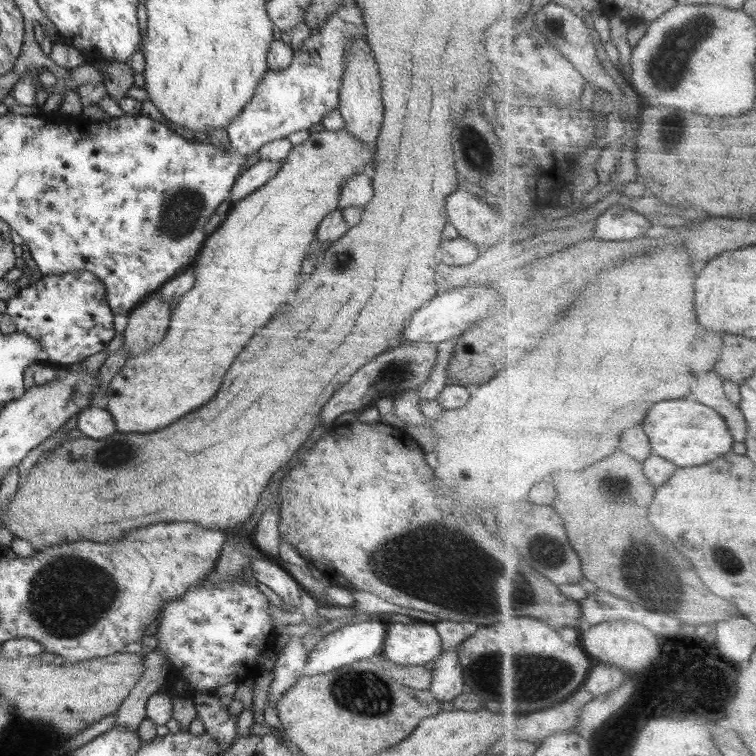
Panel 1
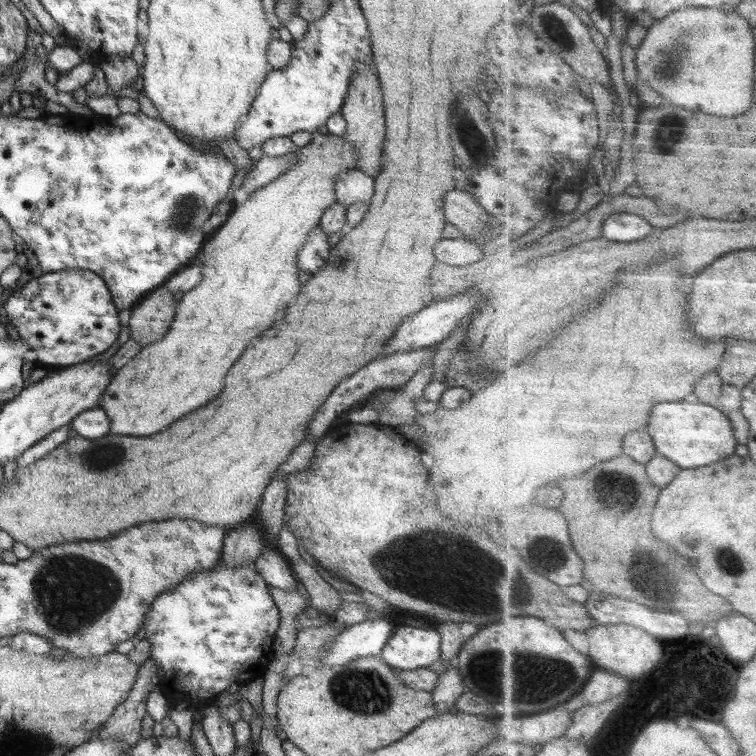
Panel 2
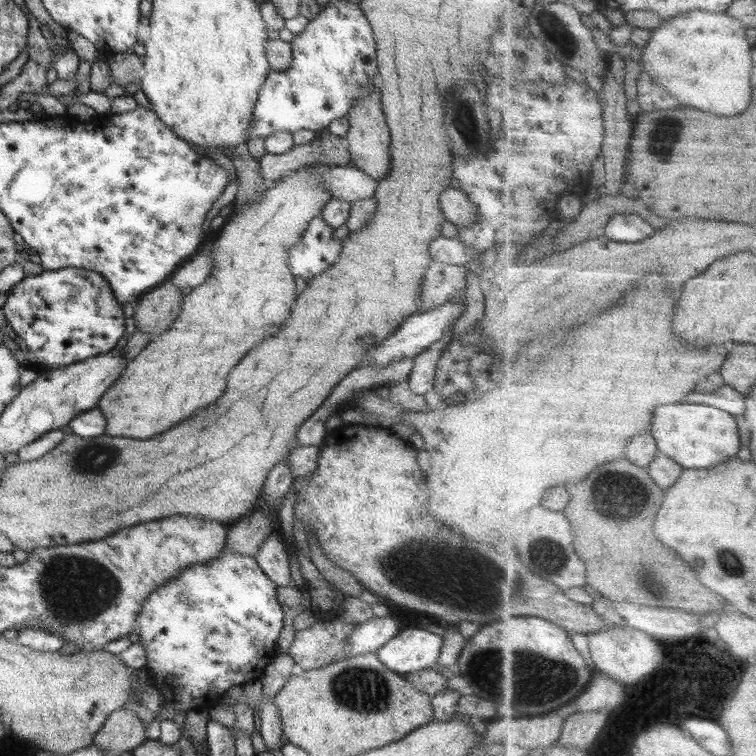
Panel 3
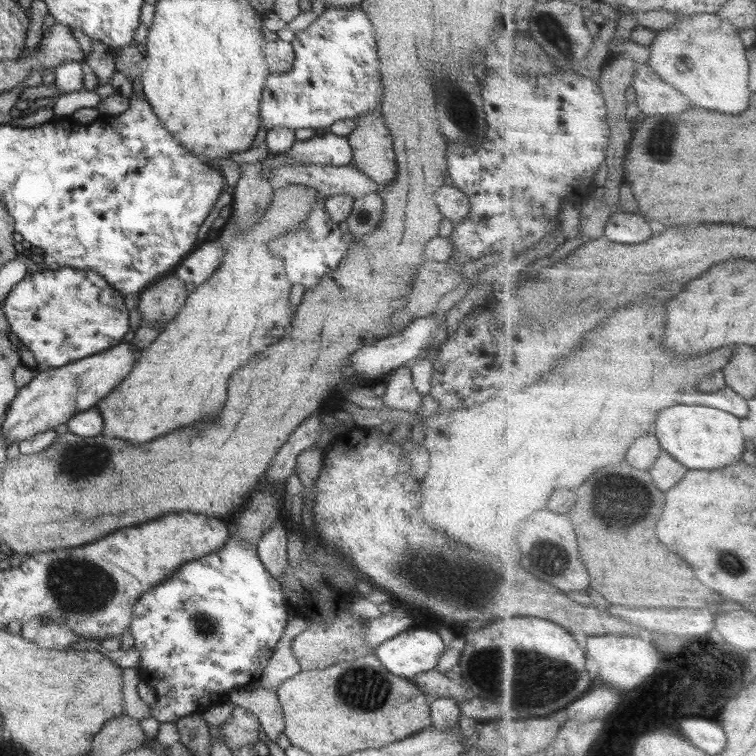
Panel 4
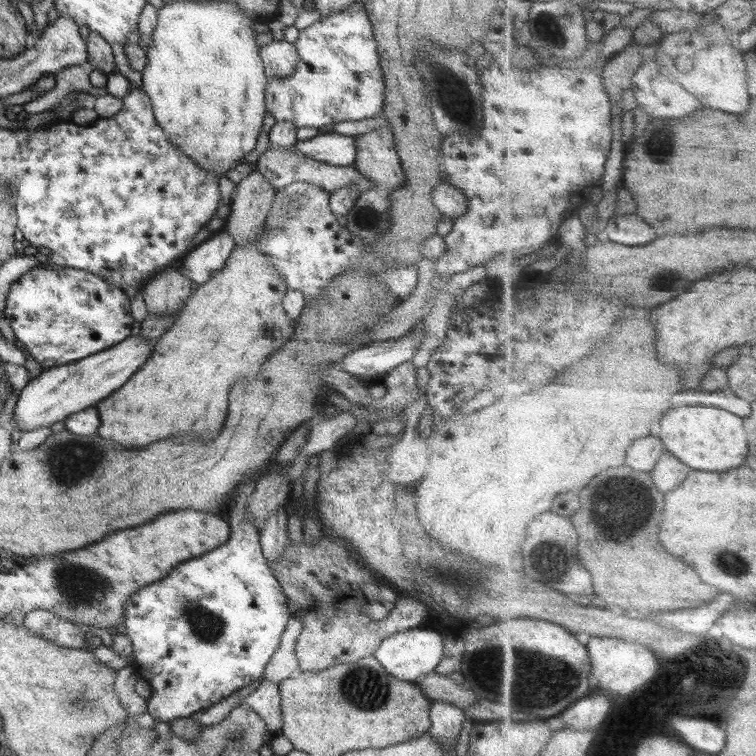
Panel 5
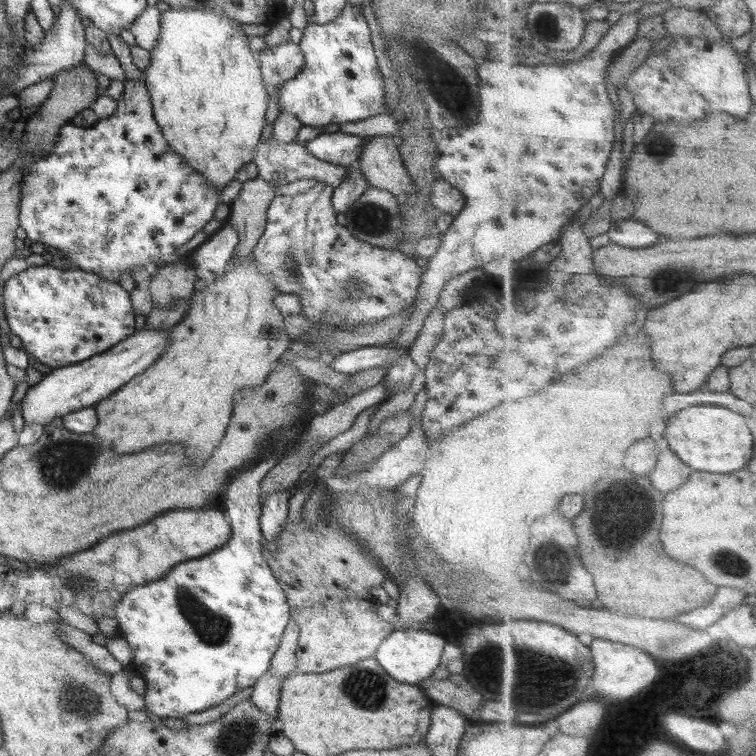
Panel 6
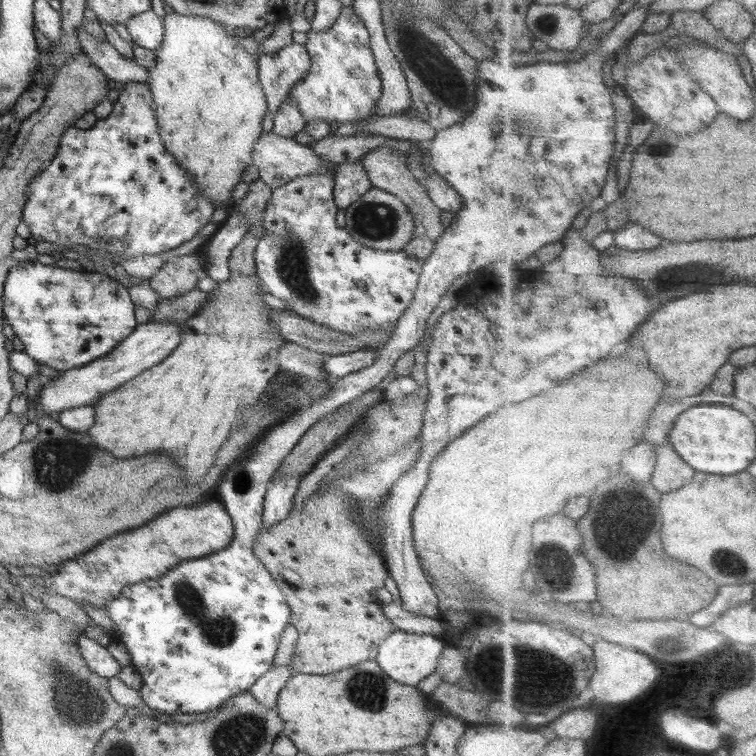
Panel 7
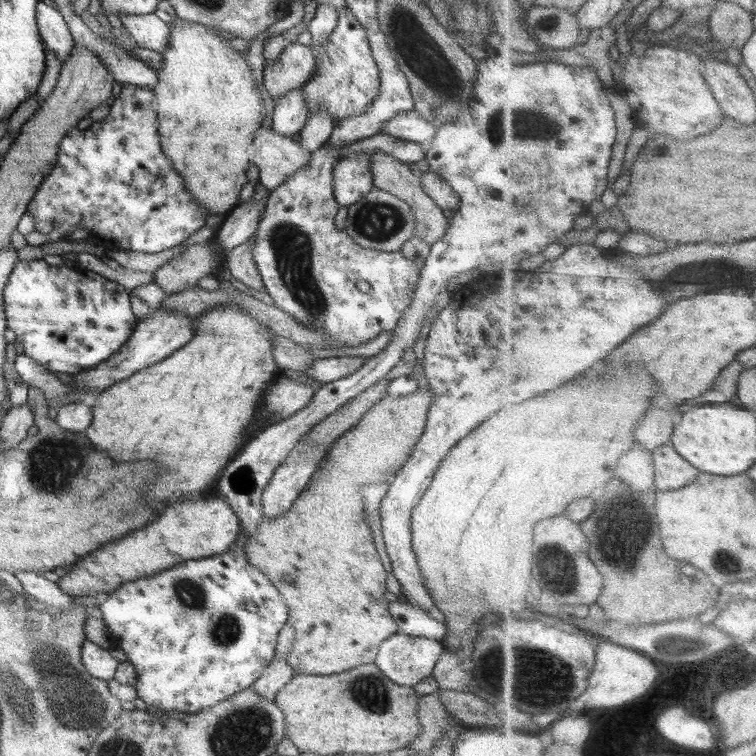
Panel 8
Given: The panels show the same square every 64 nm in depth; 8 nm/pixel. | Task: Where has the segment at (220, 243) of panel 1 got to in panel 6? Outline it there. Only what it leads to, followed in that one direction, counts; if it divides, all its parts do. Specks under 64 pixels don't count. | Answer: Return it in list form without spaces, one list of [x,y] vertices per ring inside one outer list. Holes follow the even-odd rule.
[[[252,252],[252,260],[246,262],[238,262],[236,257],[231,260],[230,270],[216,278],[211,283],[207,283],[205,287],[196,290],[191,296],[191,303],[189,304],[187,313],[184,318],[176,323],[169,334],[169,345],[165,351],[156,359],[154,364],[151,364],[144,372],[135,376],[130,382],[127,382],[119,391],[113,392],[110,396],[106,397],[104,401],[94,406],[94,411],[98,417],[97,427],[91,432],[95,434],[98,439],[102,440],[104,444],[108,444],[112,450],[120,450],[120,452],[140,452],[144,448],[156,446],[156,444],[166,444],[166,442],[178,442],[190,448],[190,452],[194,454],[196,462],[204,462],[208,460],[208,452],[212,452],[212,448],[216,448],[216,444],[222,440],[228,420],[232,418],[232,404],[234,404],[234,394],[240,388],[256,388],[266,380],[266,374],[276,366],[276,360],[280,358],[280,354],[286,350],[286,346],[292,342],[288,332],[284,332],[284,317],[280,310],[274,303],[274,298],[279,294],[276,287],[271,283],[268,278],[264,278],[264,274],[258,270],[256,261],[254,260]]]

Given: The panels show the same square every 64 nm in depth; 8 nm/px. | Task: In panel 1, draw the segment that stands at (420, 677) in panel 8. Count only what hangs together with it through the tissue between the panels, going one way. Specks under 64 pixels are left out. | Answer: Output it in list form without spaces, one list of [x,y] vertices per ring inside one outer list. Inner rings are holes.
[[[415,620],[414,624],[386,623],[382,654],[393,663],[424,665],[434,661],[442,652],[434,624],[421,620]]]

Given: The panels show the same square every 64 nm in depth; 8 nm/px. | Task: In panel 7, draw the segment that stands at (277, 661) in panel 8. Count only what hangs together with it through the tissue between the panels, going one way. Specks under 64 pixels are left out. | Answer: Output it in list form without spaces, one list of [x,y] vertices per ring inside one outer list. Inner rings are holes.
[[[273,665],[263,677],[256,680],[249,692],[254,696],[254,699],[266,708],[275,708],[277,706],[278,694],[293,674],[294,670],[290,665]]]

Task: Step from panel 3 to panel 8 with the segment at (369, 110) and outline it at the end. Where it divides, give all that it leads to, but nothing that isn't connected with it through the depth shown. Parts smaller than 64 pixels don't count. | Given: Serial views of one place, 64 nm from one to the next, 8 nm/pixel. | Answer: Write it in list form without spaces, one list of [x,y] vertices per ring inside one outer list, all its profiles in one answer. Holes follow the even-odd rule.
[[[380,152],[380,154],[372,153],[372,156],[370,156],[370,171],[372,171],[373,185],[376,188],[400,198],[410,206],[418,222],[414,227],[416,237],[421,238],[428,244],[434,244],[445,235],[449,218],[446,218],[444,209],[436,205],[434,200],[426,195],[421,185],[420,176],[411,169],[410,164],[400,162],[394,156],[384,154],[384,152]]]

